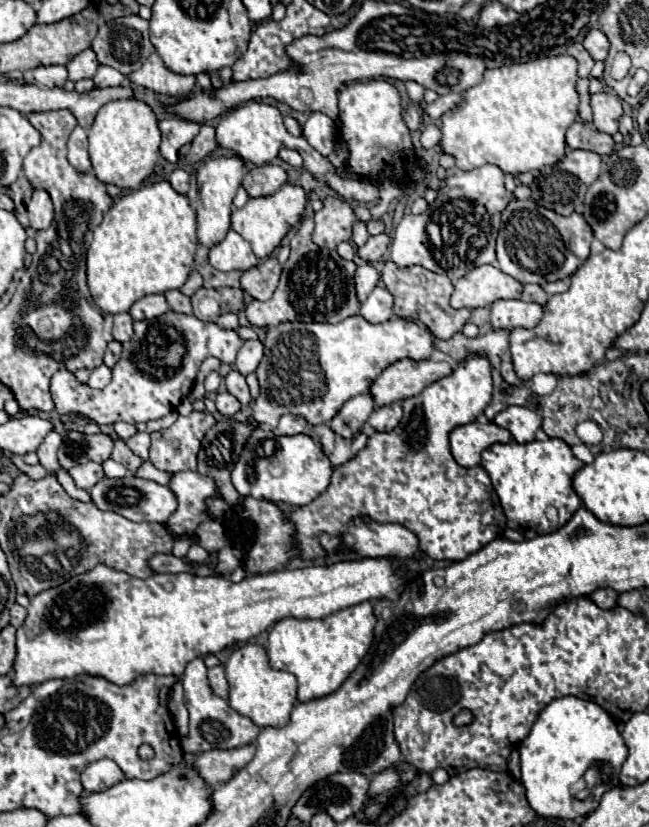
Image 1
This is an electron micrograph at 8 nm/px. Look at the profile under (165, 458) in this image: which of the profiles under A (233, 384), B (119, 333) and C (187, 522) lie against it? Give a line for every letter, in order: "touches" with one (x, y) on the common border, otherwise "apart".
A: apart
B: apart
C: touches (183, 470)

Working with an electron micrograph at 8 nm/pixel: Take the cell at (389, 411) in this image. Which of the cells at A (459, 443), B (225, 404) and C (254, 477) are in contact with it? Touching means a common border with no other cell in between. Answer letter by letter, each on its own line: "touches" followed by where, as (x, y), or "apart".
A: apart
B: apart
C: apart

